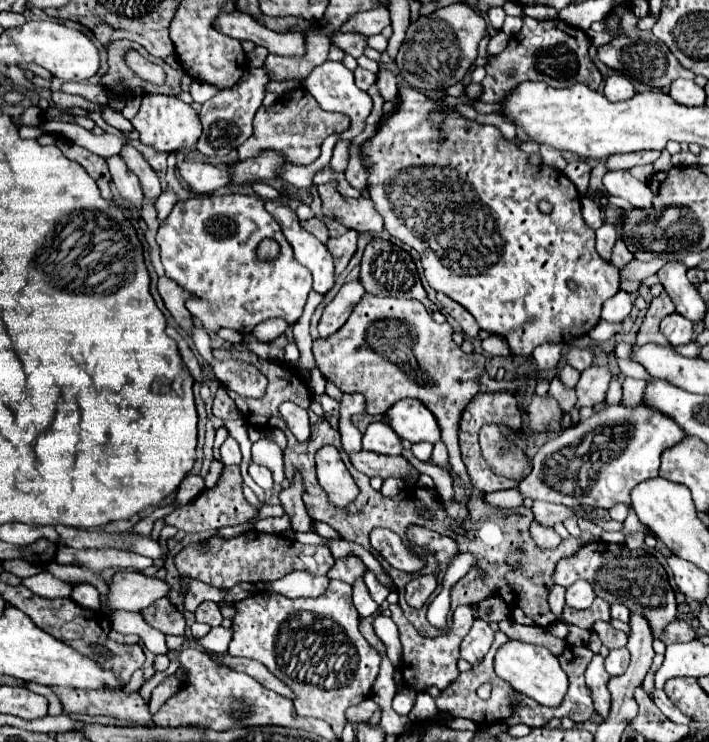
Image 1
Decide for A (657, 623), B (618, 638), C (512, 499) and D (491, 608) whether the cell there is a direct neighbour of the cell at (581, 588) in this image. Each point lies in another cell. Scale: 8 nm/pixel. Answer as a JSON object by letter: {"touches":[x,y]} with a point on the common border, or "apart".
{"A":{"touches":[587,582]},"B":"apart","C":"apart","D":"apart"}

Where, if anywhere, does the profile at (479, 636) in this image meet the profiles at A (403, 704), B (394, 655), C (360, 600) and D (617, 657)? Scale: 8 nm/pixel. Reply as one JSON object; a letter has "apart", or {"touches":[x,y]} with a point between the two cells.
{"A":"apart","B":"apart","C":"apart","D":"apart"}

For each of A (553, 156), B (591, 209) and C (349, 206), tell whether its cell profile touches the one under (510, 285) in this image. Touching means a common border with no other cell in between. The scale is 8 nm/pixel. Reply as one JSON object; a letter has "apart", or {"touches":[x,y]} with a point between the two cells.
{"A":{"touches":[552,167]},"B":{"touches":[583,217]},"C":{"touches":[378,212]}}

